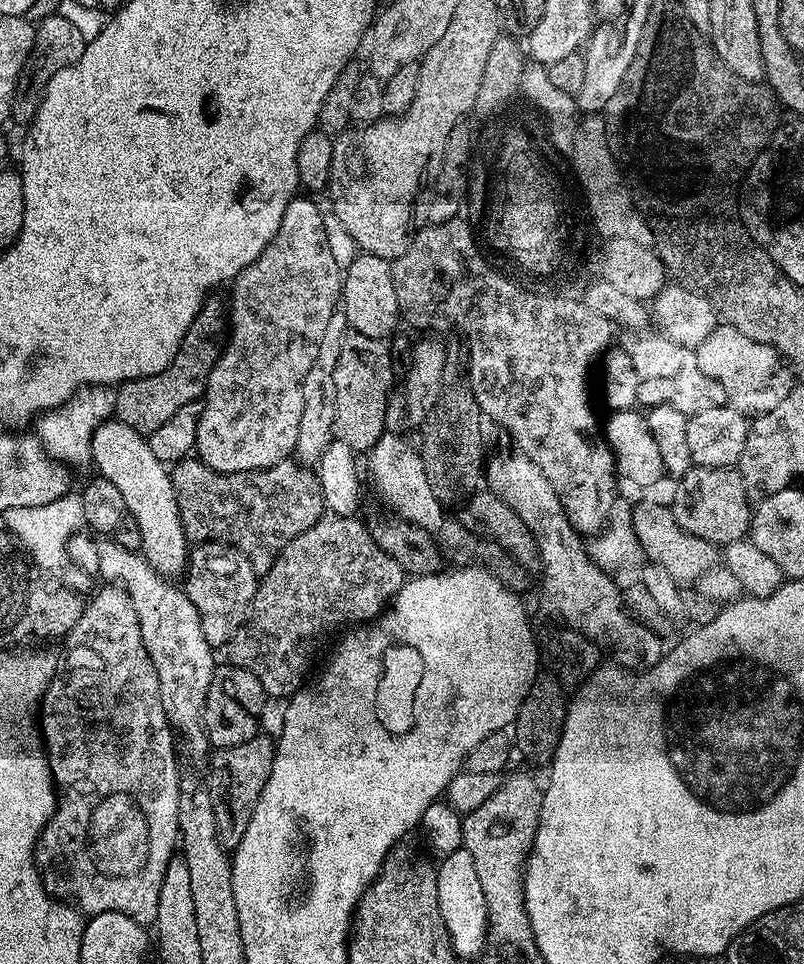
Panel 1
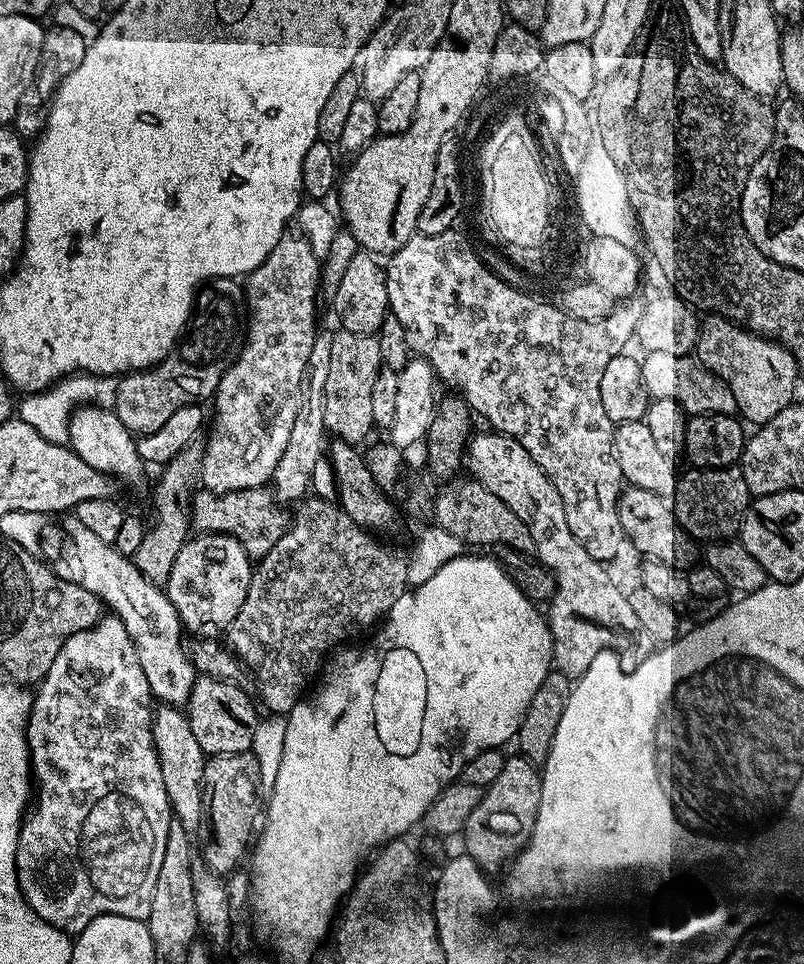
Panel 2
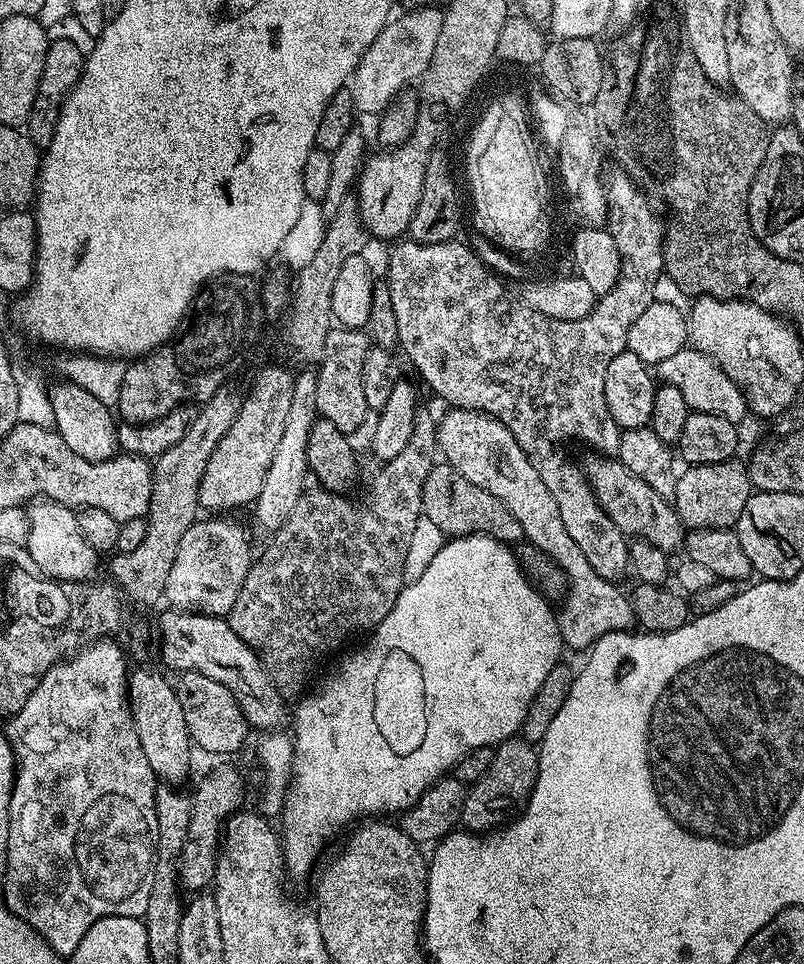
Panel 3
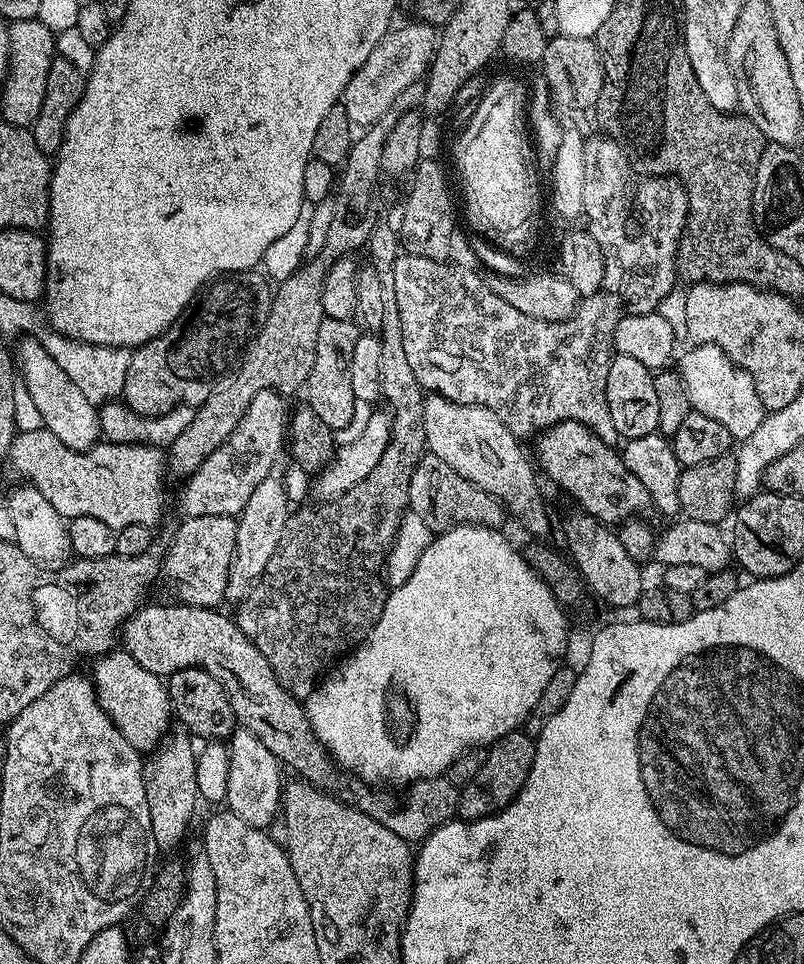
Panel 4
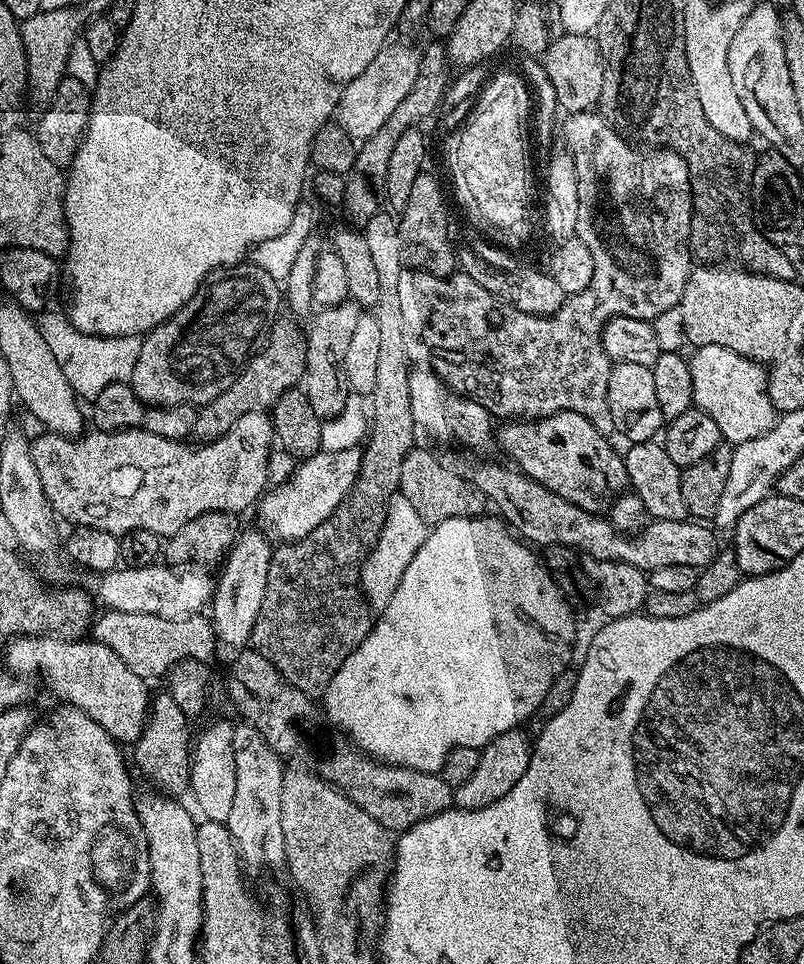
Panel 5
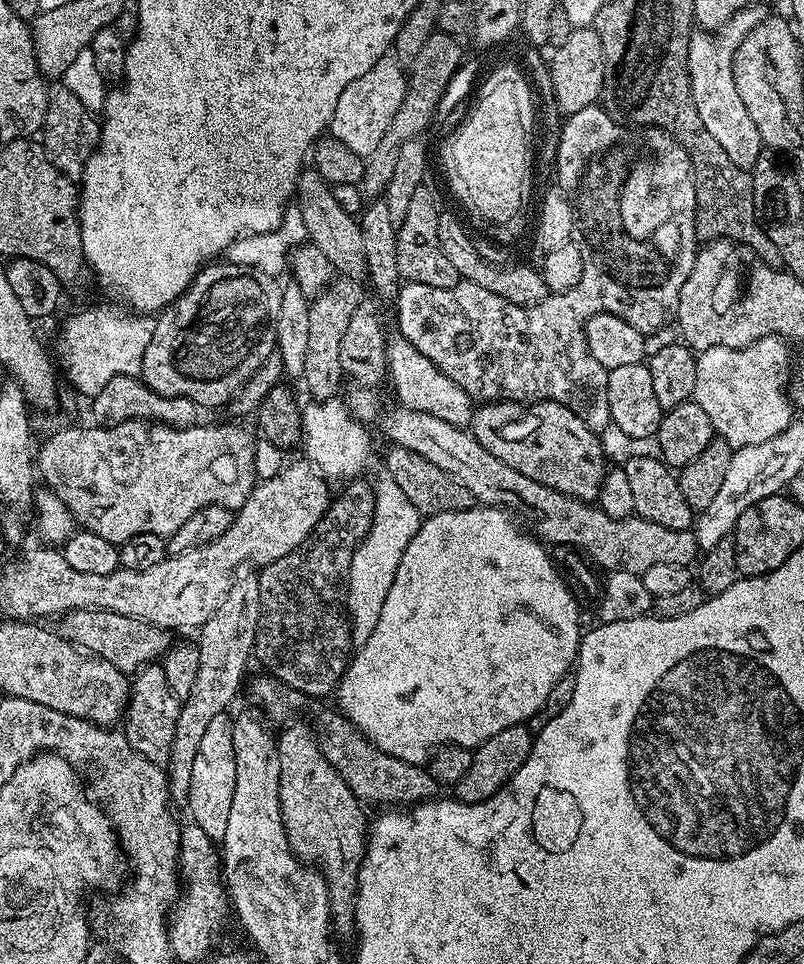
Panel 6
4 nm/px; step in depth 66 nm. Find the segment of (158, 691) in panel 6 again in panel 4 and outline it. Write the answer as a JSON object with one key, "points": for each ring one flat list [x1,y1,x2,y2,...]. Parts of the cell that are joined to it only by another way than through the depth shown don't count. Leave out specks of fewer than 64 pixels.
{"points":[[173,731,171,735,160,741,160,745,153,752,147,753,144,760,144,785,146,786,146,806,150,806,150,822,154,830,154,842,161,853,176,847,183,838,192,815,196,812,198,793,196,788,196,760,197,749,192,749,193,737,187,731]]}

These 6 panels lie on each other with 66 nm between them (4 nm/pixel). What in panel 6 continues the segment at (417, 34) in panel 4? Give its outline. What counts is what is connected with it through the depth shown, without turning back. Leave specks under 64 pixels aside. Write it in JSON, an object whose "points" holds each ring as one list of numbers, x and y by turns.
{"points":[[385,58,374,62,362,78,354,78,346,90,342,90,338,98,338,106,334,106,334,114,330,125,330,136,342,142,348,150,358,156,367,157,378,146,379,139,390,126,390,118,394,118,398,106,402,106,402,98,408,89,408,78,399,60]]}

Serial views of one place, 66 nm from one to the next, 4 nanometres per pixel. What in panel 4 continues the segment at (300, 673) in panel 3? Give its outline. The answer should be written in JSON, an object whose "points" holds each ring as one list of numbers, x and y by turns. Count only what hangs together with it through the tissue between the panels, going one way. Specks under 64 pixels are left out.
{"points":[[390,306,382,316,380,339,380,391,383,399,388,399,387,407,394,415,392,422,392,441,388,443,386,454,382,454,382,462,358,486,354,486,337,500,321,503,320,509,313,514,296,533,289,535,281,543,280,548,270,558,258,587,251,593,252,605,248,608,248,616,244,612,235,613,234,619,239,624,242,634,262,650,266,662,274,670,275,677,282,682,283,688,299,700,307,699,316,688,319,680,337,663,332,656,332,600,340,604,340,610,346,614,360,612,362,618,370,618,375,624,382,614,386,599,386,584,382,579,388,553,396,543,400,533,400,523,409,511,408,491,410,478,418,466,421,456,425,455,424,442,424,402,425,393,414,378,414,370,410,370,410,361,406,359,406,350,402,350,402,326,398,318,398,310]]}

